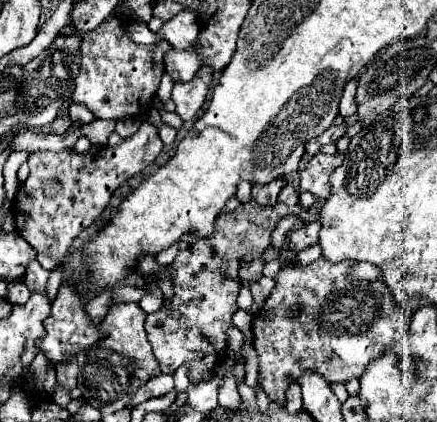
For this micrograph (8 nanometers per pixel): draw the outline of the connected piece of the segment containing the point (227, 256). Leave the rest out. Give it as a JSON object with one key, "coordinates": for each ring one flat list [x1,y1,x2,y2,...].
{"coordinates":[[249,201,231,213,221,213,211,237,181,237,177,257,163,271,163,275,173,281,173,299,165,301,159,311,145,319,145,331,161,373,173,375,181,365,187,365,187,377,191,383,213,379,213,373,225,363,225,347,229,341,227,329,237,311,237,295,241,287,241,261,249,263,265,253,271,243,269,233,287,213,291,213,291,207,283,203,263,209,255,201]]}

